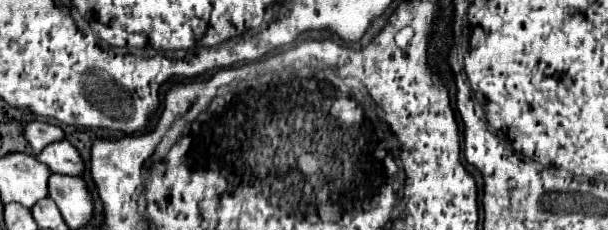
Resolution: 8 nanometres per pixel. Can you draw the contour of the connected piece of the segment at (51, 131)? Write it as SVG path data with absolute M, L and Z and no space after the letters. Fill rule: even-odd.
M33 117L29 121L23 121L21 127L23 127L23 135L25 135L27 143L33 147L35 153L39 153L45 145L49 145L53 141L65 139L65 133L63 133L61 127L45 123L45 121L37 119L37 117Z

